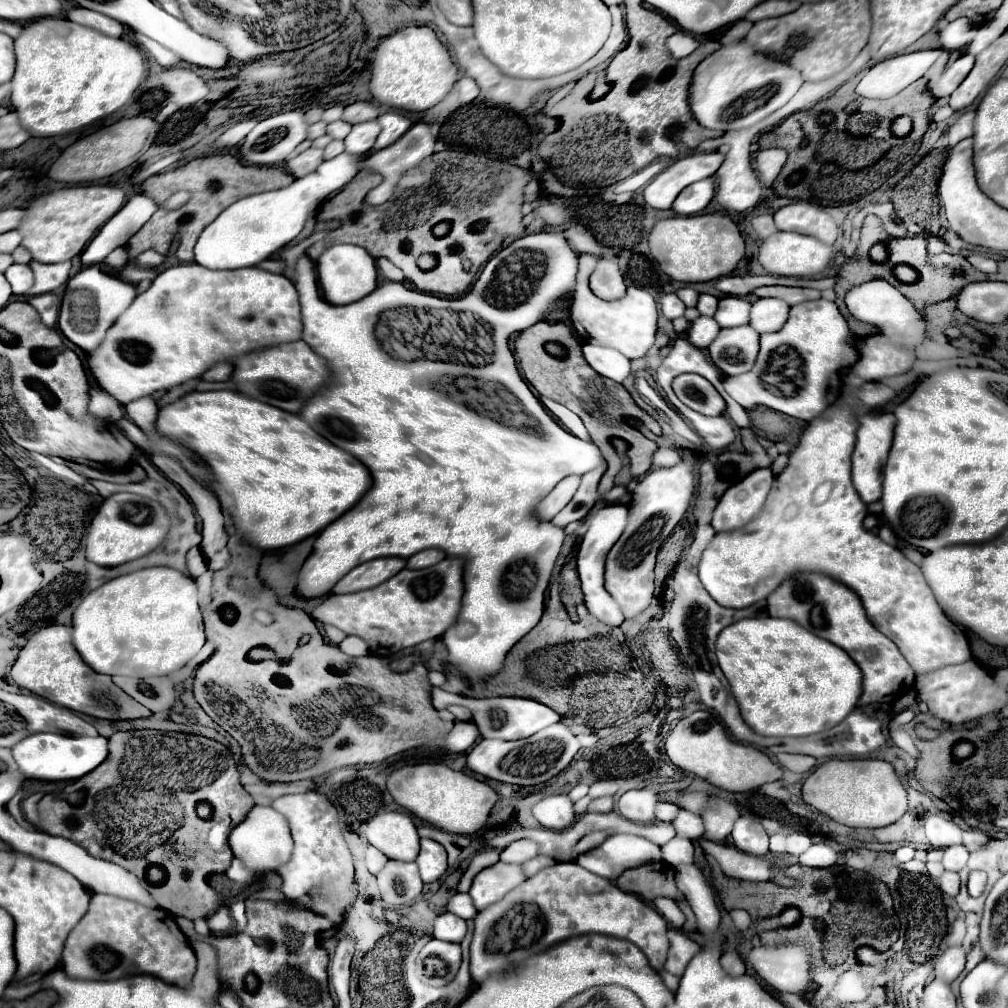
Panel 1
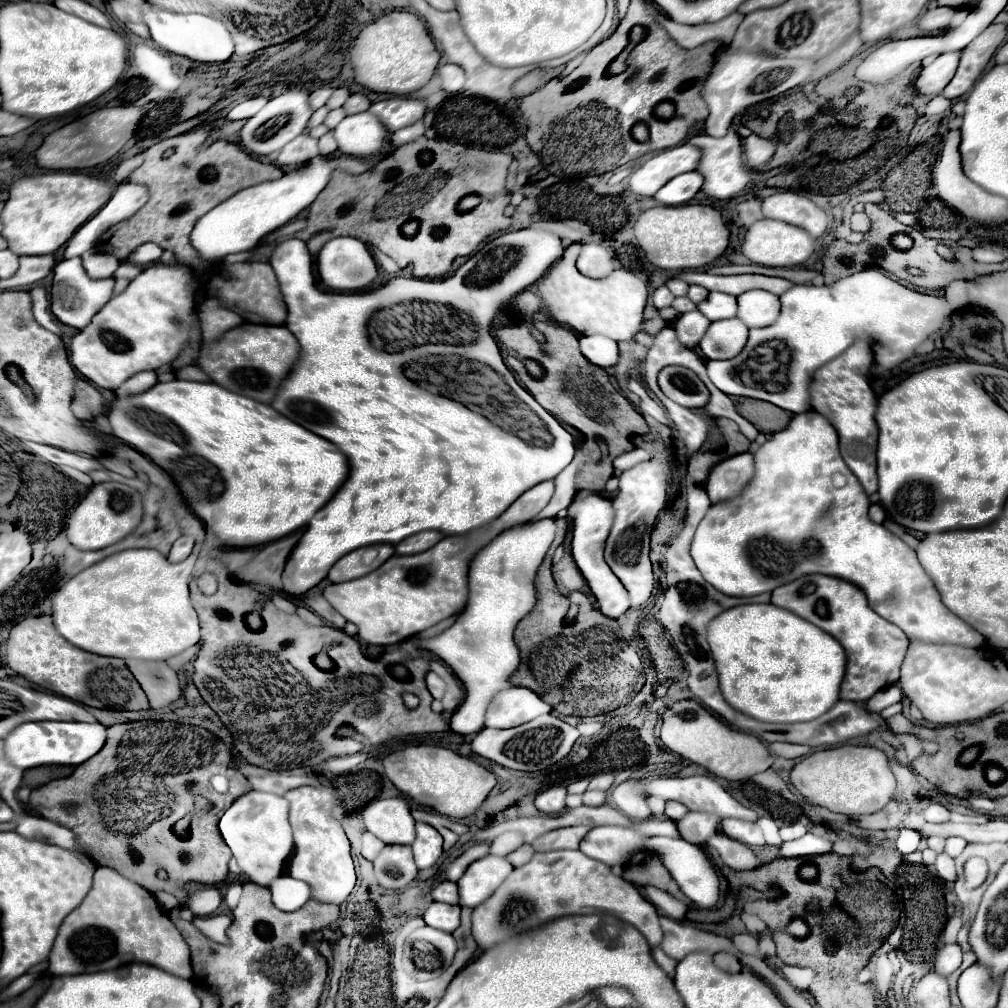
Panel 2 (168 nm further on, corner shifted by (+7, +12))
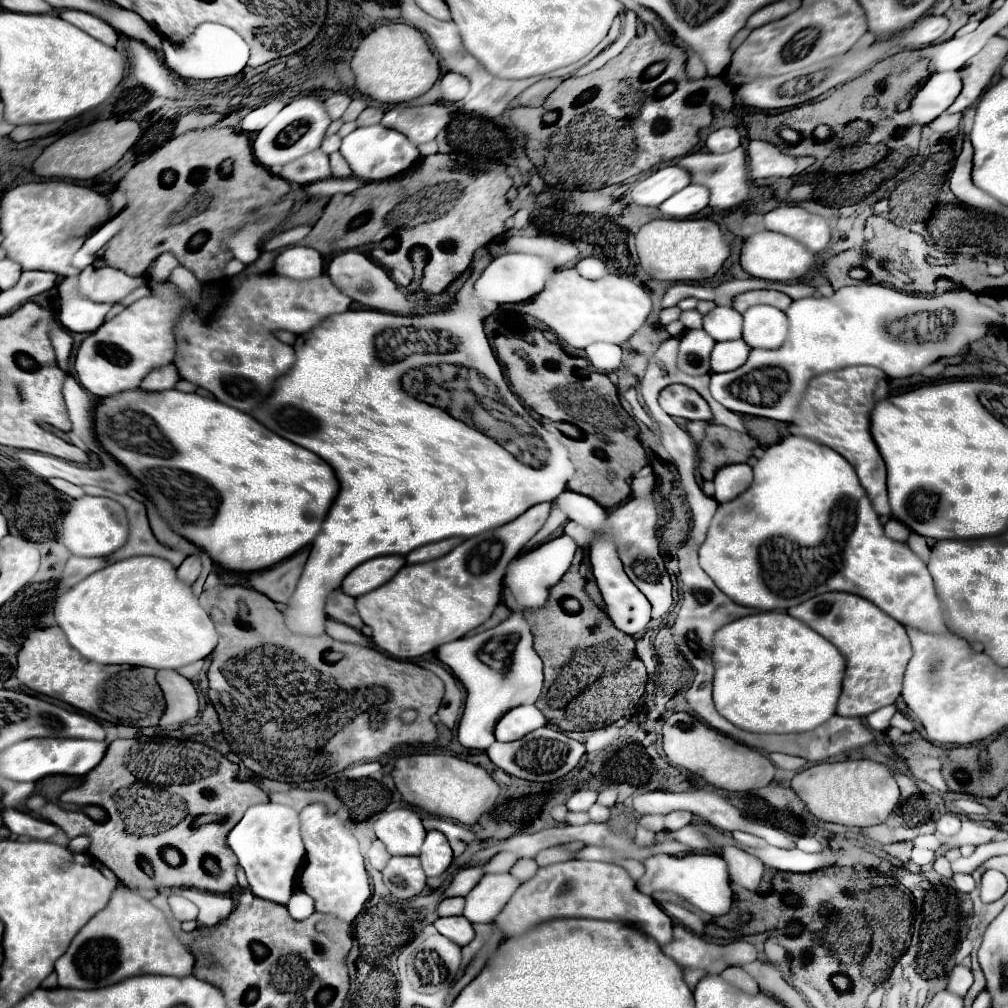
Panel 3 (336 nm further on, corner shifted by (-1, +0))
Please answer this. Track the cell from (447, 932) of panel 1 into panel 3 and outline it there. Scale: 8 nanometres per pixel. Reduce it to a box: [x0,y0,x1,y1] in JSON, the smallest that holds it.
[434,917,474,947]

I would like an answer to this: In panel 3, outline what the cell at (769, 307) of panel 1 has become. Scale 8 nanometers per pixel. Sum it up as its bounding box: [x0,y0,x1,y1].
[742,305,788,349]

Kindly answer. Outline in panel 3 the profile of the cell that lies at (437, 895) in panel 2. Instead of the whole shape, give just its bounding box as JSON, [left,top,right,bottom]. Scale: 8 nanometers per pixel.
[438,897,464,917]

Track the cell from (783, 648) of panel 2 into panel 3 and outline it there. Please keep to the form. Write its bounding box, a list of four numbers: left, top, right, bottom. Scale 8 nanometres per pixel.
[714,613,846,733]

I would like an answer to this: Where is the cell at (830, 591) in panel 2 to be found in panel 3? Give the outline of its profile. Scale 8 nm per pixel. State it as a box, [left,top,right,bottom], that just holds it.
[788,593,912,717]

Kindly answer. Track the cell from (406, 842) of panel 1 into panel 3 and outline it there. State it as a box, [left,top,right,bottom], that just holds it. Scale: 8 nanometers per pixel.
[374,809,424,855]

